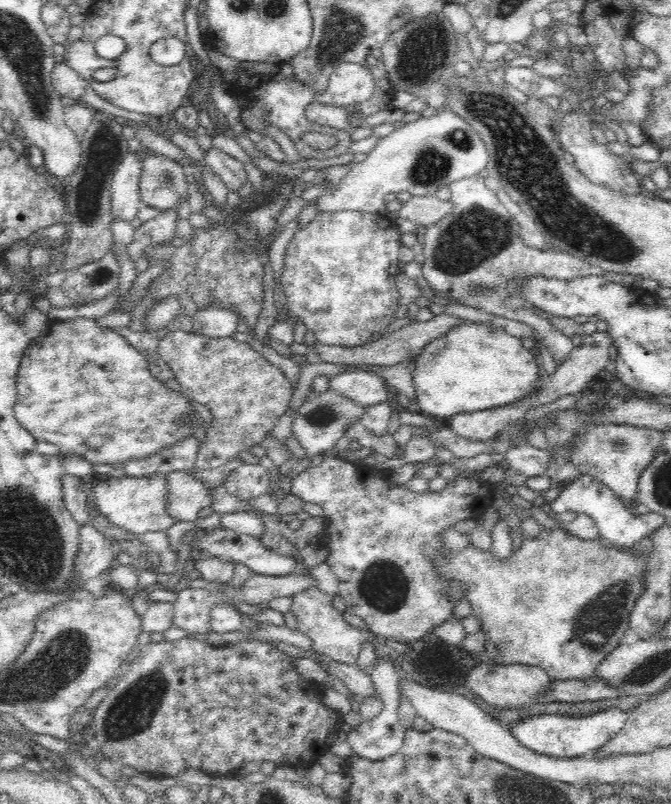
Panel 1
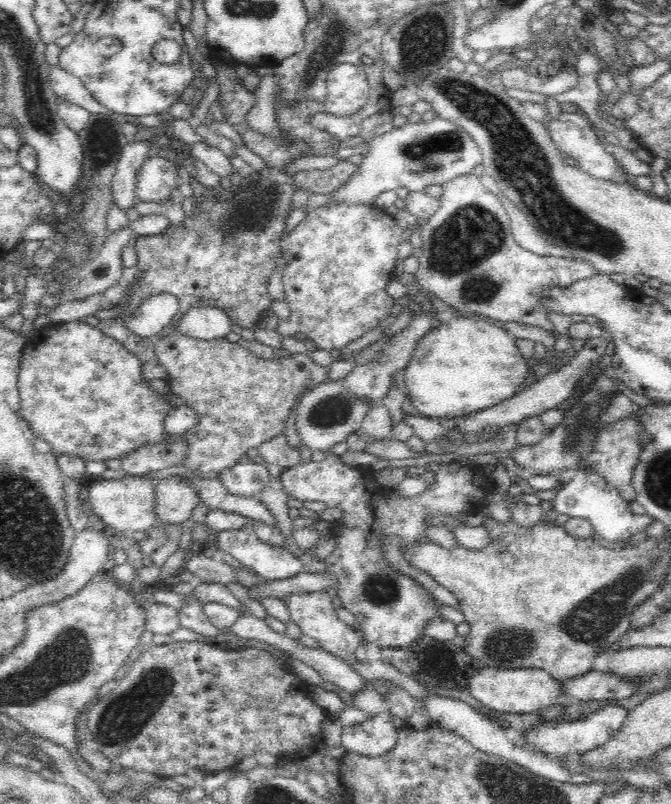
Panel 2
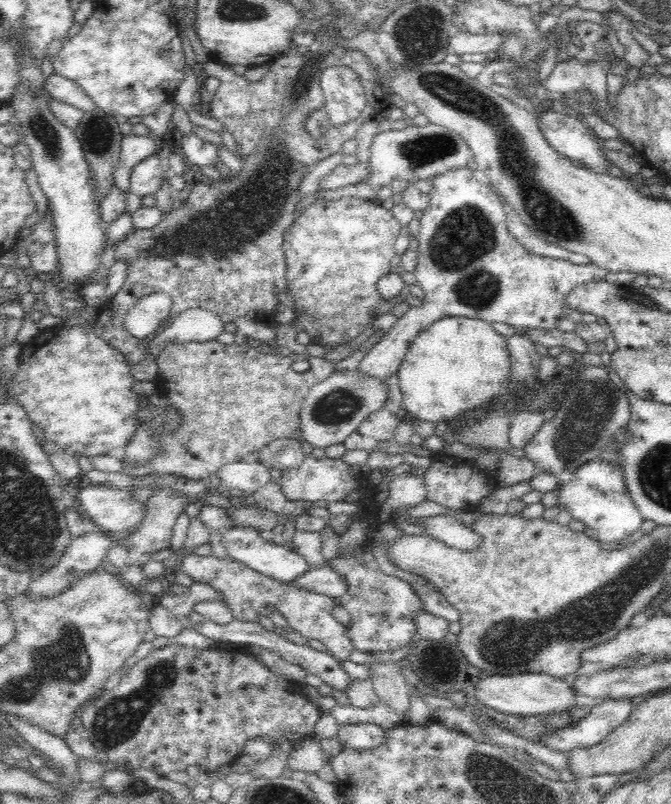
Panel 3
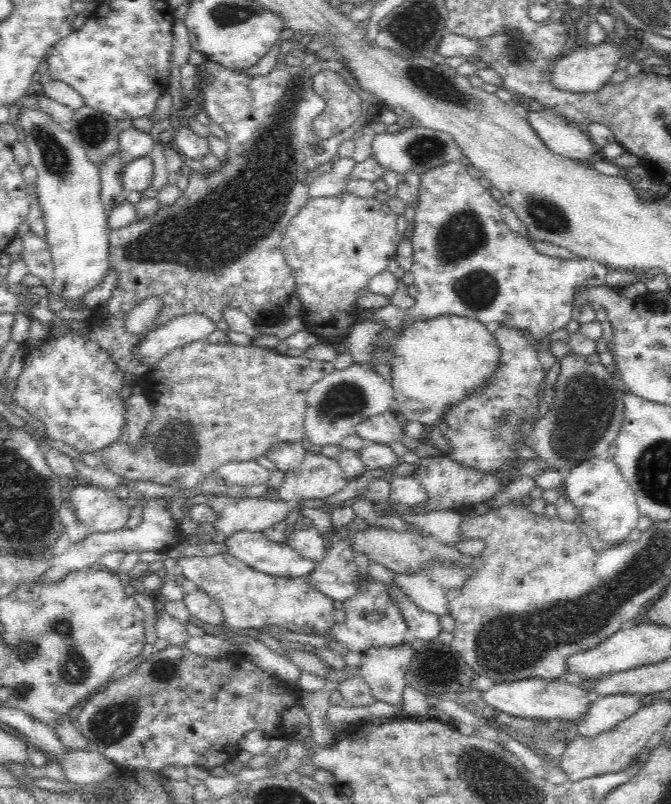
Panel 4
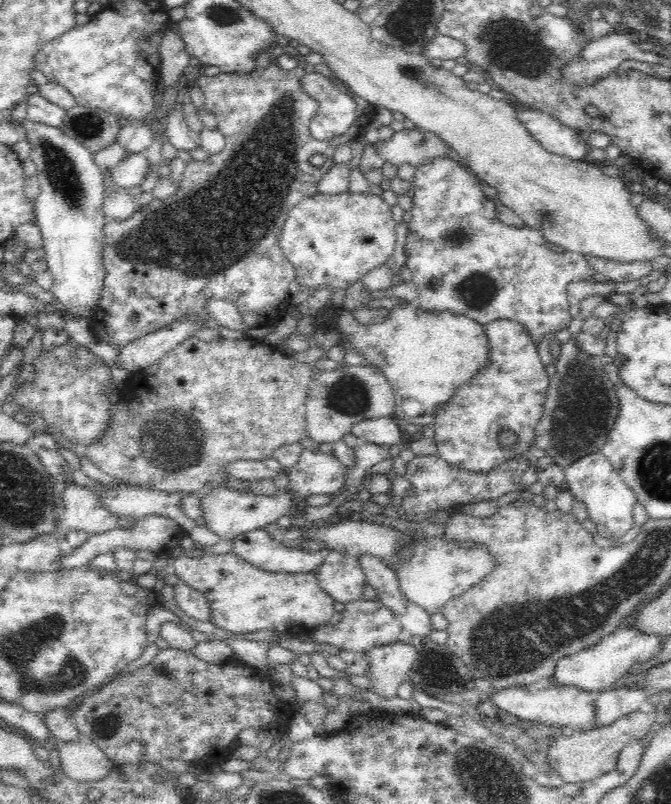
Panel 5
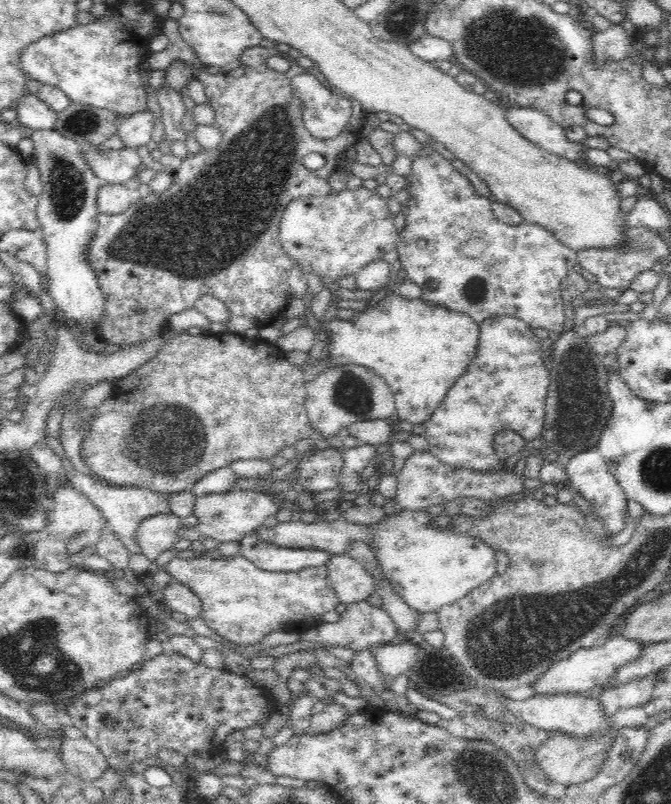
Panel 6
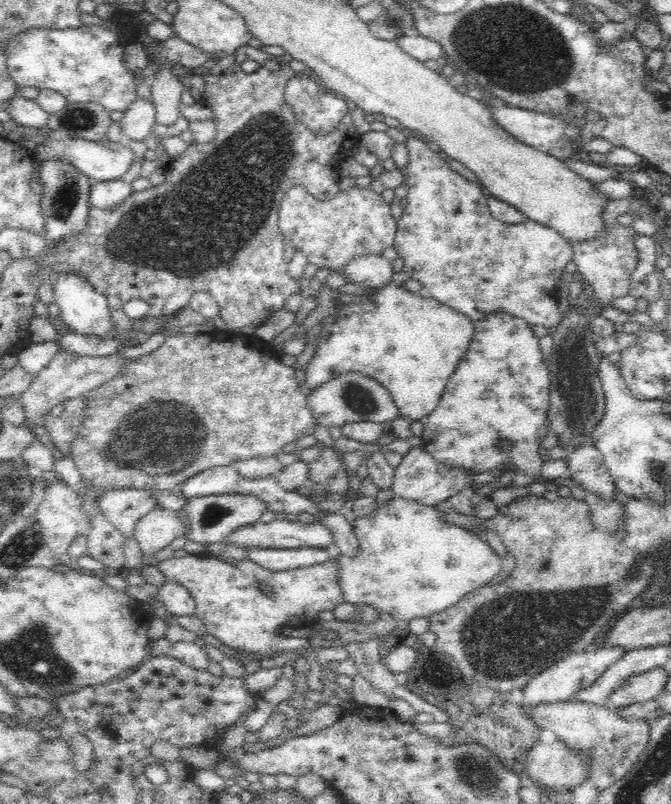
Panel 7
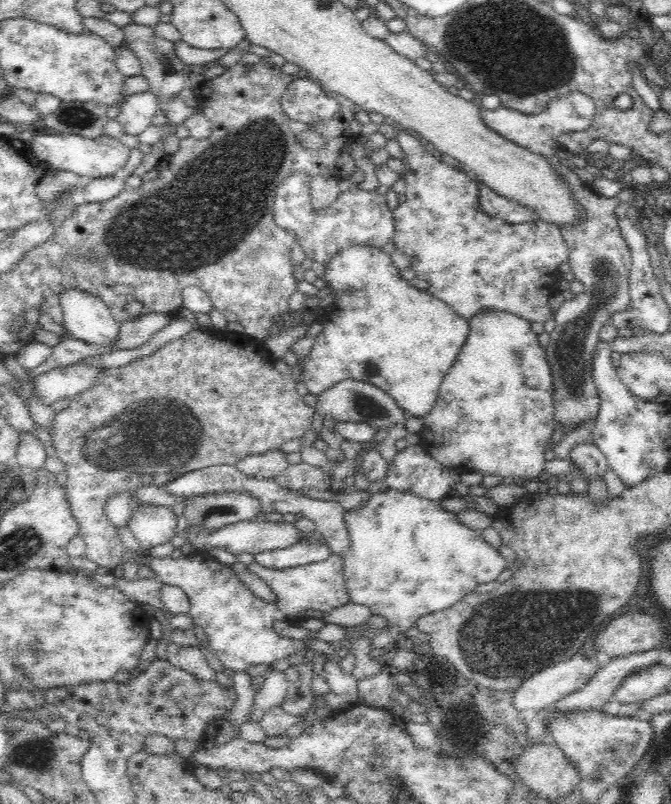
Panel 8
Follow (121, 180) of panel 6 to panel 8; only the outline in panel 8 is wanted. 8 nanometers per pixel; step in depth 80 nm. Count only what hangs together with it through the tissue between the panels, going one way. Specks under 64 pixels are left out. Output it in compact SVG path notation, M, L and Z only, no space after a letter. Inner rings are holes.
M38 130L30 143L34 157L40 163L46 163L52 168L59 168L66 172L73 172L86 180L102 177L114 177L118 170L131 161L131 150L120 140L108 136L100 136L96 140L82 138L74 134L58 134L56 132Z

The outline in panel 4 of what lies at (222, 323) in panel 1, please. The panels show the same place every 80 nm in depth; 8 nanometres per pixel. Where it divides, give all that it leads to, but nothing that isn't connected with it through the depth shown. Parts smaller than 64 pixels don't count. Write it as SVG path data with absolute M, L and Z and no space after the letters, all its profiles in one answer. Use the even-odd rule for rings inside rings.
M186 312L169 320L157 329L148 331L145 338L134 347L134 358L155 366L165 354L174 348L194 342L206 341L218 330L217 322L199 312Z

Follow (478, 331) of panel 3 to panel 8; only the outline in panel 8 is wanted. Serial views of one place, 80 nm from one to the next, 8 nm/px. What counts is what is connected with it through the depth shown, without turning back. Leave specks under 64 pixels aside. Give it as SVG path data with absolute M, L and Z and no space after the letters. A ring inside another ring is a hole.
M351 246L345 251L342 251L332 262L329 262L325 266L325 273L323 274L324 280L328 280L328 284L332 290L337 292L337 302L327 307L324 312L324 317L329 317L330 322L327 321L324 323L324 329L320 334L315 334L315 341L312 345L309 357L302 367L302 372L300 375L301 387L307 390L308 398L324 392L326 388L330 388L336 382L344 380L344 378L352 378L354 380L361 380L362 382L369 382L374 384L378 388L386 391L386 394L389 394L398 407L404 411L406 416L414 418L420 418L426 416L434 406L434 402L438 398L438 390L440 390L440 384L444 380L444 376L450 372L450 368L454 366L454 361L458 356L458 353L462 350L466 339L468 338L468 333L470 330L468 319L462 318L457 312L454 312L443 300L436 298L434 295L429 292L420 291L408 283L407 280L400 277L398 273L399 269L392 265L392 259L382 251L382 249L376 249L374 247L360 247L360 246ZM342 310L342 317L338 319L336 323L332 321L330 317L334 312Z

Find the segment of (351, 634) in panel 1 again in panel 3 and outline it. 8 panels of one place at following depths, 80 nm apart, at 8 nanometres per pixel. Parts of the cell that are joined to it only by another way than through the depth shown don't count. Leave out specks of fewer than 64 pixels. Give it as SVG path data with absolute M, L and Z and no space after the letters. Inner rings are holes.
M195 553L185 556L177 565L182 573L190 576L195 583L209 584L226 597L228 606L235 620L258 621L260 614L266 614L266 605L273 606L284 614L288 625L298 631L306 640L318 640L325 651L338 660L350 660L350 654L356 650L350 641L348 628L341 625L333 612L337 601L324 594L316 594L306 590L299 590L286 583L277 582L272 578L260 575L248 566L233 559L221 560L212 556L198 556Z

